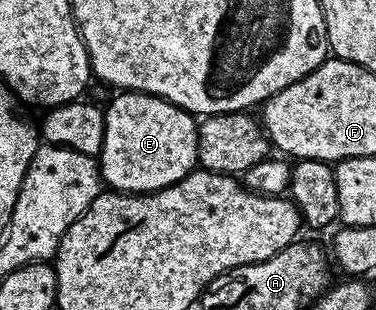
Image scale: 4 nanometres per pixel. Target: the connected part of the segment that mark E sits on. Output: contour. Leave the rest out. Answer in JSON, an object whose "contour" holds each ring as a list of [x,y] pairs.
{"contour":[[[122,91],[110,104],[105,104],[104,114],[106,117],[106,124],[104,125],[104,145],[102,146],[102,154],[100,156],[100,170],[101,182],[107,188],[113,189],[118,193],[149,193],[151,191],[159,191],[168,185],[178,183],[189,175],[191,171],[195,170],[198,162],[198,123],[195,116],[191,115],[189,111],[184,108],[176,106],[174,103],[169,103],[166,99],[161,99],[155,95],[146,95],[143,91]]]}

